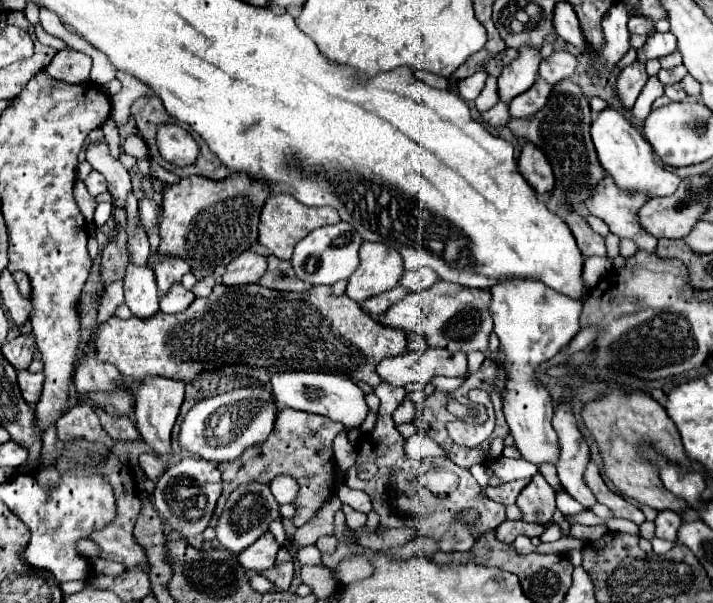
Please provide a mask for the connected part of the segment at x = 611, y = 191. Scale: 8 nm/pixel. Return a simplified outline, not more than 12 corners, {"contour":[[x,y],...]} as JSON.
{"contour":[[606,176],[586,201],[614,235],[654,253],[638,223],[644,191],[620,191]]}

